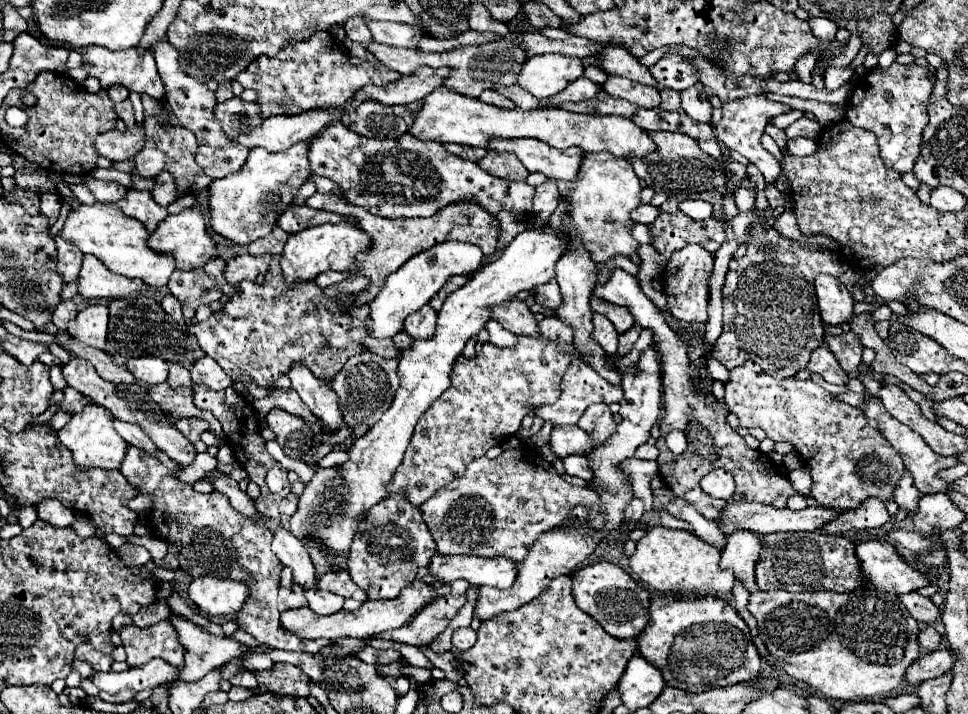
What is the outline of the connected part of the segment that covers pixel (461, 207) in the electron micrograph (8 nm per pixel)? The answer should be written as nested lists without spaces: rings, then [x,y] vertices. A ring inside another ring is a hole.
[[[316,192],[314,196],[310,196],[306,200],[308,206],[318,208],[318,210],[330,210],[336,212],[340,216],[354,216],[360,224],[362,230],[366,230],[366,234],[370,234],[370,238],[374,240],[370,252],[366,256],[358,256],[358,272],[362,276],[368,276],[372,286],[364,292],[360,292],[360,296],[356,298],[356,304],[366,304],[370,300],[374,300],[374,296],[378,296],[378,292],[382,290],[386,278],[396,272],[404,262],[408,262],[414,254],[420,254],[428,248],[432,248],[438,242],[444,240],[462,240],[462,242],[470,242],[482,248],[484,256],[494,256],[496,254],[496,244],[498,244],[498,236],[500,236],[500,228],[498,228],[498,220],[496,216],[490,216],[488,212],[484,212],[476,202],[462,202],[462,204],[452,204],[442,208],[438,214],[434,214],[432,218],[380,218],[374,216],[370,212],[366,212],[364,208],[358,208],[354,204],[350,204],[344,198],[338,196],[326,196]]]

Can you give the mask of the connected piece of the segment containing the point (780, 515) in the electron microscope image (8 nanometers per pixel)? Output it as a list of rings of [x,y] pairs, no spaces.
[[[728,502],[726,506],[726,512],[722,516],[722,524],[720,524],[720,530],[728,536],[736,530],[752,530],[752,532],[814,532],[816,528],[820,528],[824,522],[832,520],[834,516],[838,516],[838,510],[830,510],[830,508],[824,508],[824,506],[818,506],[818,508],[806,508],[806,510],[790,510],[790,508],[784,508],[784,510],[778,510],[774,506],[762,506],[762,504],[752,504],[752,502]]]

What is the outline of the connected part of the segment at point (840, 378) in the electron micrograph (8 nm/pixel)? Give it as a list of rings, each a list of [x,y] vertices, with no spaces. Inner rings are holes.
[[[820,346],[812,352],[808,370],[820,374],[826,382],[836,384],[836,386],[846,386],[846,382],[848,382],[848,376],[846,376],[846,372],[842,372],[836,356],[830,354],[828,348],[824,348],[824,346]]]

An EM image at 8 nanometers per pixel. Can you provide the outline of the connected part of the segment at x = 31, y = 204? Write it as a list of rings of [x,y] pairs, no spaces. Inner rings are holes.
[[[16,190],[14,198],[12,198],[12,202],[20,204],[22,208],[26,208],[26,212],[30,212],[32,216],[40,214],[38,200],[40,200],[40,198],[38,198],[38,194],[36,194],[36,192],[32,192],[32,190]]]

